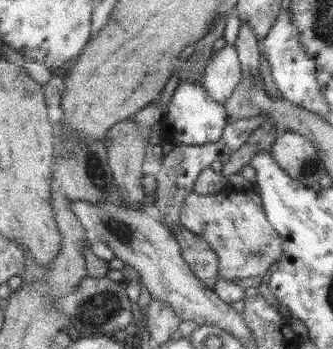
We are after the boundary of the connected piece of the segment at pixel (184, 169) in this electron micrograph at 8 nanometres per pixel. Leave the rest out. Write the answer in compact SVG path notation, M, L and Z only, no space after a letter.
M220 139L214 143L205 143L199 146L178 145L165 155L161 156L160 171L154 175L156 190L154 191L154 202L152 205L160 214L160 221L168 229L180 226L178 214L185 193L192 192L192 185L201 169L222 165L227 162L231 149Z

